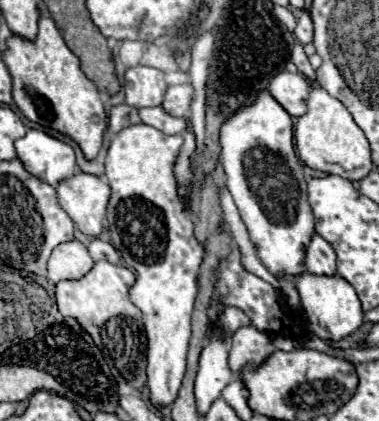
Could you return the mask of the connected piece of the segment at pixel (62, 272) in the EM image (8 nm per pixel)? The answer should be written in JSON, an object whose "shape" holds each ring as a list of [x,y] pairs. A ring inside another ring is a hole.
{"shape":[[[78,240],[64,242],[56,246],[48,260],[48,280],[52,284],[58,284],[62,280],[80,280],[86,276],[94,266],[94,260],[90,258],[84,244]]]}

